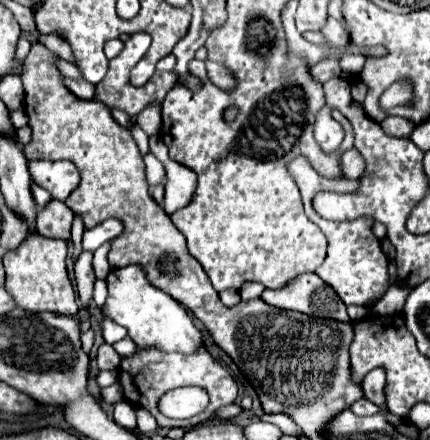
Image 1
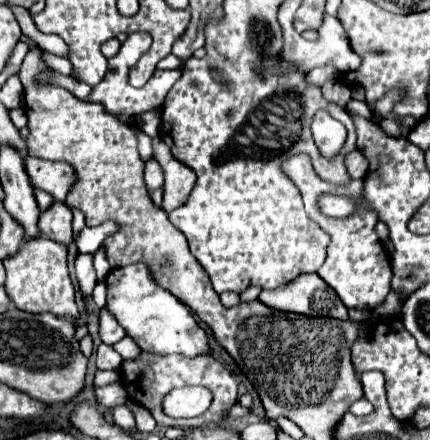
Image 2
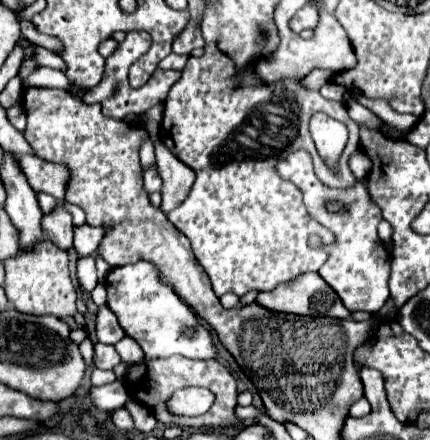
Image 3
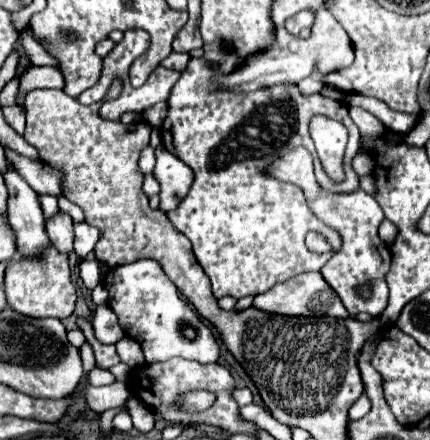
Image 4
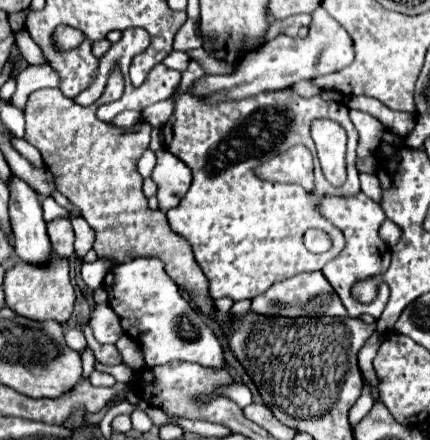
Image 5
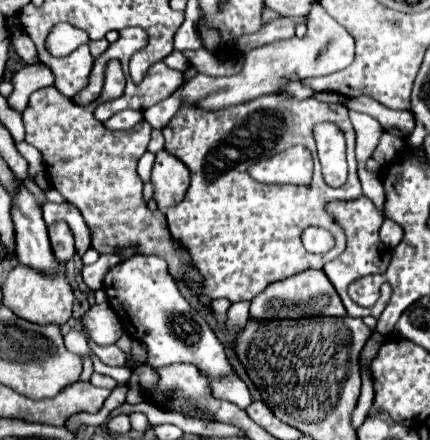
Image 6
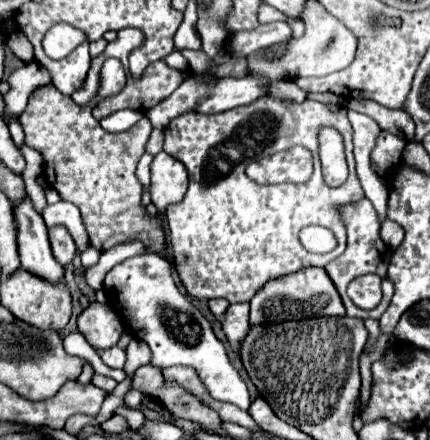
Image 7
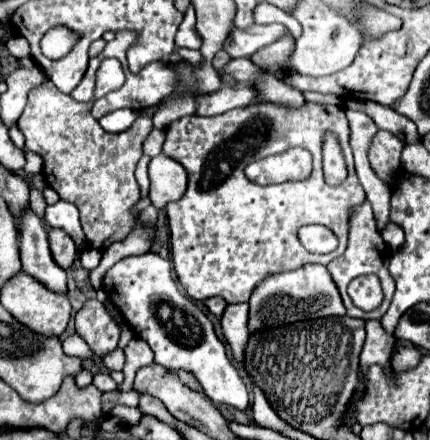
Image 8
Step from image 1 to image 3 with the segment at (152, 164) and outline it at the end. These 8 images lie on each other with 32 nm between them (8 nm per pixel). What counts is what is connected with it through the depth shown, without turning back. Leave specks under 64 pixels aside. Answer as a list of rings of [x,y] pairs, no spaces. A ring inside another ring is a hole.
[[[152,168],[150,172],[144,174],[144,190],[146,190],[148,194],[160,190],[160,178],[156,176],[156,168]]]

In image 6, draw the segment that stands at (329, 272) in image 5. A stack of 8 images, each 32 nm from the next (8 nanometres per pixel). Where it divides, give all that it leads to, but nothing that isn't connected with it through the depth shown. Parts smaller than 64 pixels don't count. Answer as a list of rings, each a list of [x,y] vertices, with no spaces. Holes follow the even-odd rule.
[[[360,196],[360,200],[350,200],[350,202],[332,202],[332,204],[328,204],[328,212],[334,214],[338,224],[344,228],[348,244],[346,244],[346,250],[336,260],[332,260],[324,266],[324,272],[330,278],[330,282],[334,284],[334,288],[338,290],[338,294],[348,310],[348,316],[352,316],[352,318],[366,318],[366,316],[378,318],[392,296],[392,286],[388,282],[382,284],[382,298],[372,308],[362,308],[362,306],[354,304],[350,300],[350,296],[346,294],[346,288],[356,278],[362,278],[366,274],[384,274],[386,272],[386,268],[390,264],[390,248],[386,244],[382,244],[382,240],[378,236],[378,230],[384,222],[384,214],[366,196]]]

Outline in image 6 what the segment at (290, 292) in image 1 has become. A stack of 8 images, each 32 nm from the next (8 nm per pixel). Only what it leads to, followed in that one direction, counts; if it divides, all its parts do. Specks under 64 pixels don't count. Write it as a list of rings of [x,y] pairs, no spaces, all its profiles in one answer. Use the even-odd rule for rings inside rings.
[[[304,270],[284,280],[270,284],[264,292],[252,298],[252,320],[284,320],[284,318],[310,318],[310,316],[346,316],[346,308],[322,270]]]

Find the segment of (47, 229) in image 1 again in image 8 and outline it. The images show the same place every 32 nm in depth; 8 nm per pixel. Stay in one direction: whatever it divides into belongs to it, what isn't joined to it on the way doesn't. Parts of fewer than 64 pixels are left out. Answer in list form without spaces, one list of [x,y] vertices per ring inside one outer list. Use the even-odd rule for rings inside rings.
[[[50,228],[48,230],[48,242],[50,242],[50,252],[56,264],[62,270],[68,270],[76,258],[76,244],[74,240],[60,228]]]

